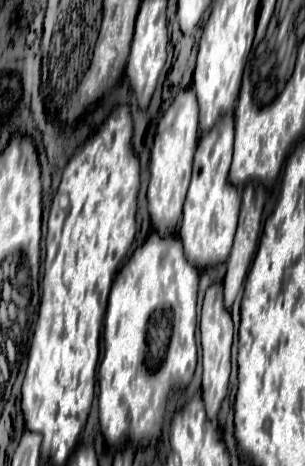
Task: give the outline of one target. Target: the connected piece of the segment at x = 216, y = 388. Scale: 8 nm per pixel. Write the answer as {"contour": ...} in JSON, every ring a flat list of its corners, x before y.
{"contour":[[214,282,206,294,202,304,202,316,200,316,200,332,202,332,202,398,206,404,206,414,214,422,216,414,220,410,220,404,228,392,228,378,231,373,231,350,232,350,232,319,230,312,224,306,222,300,222,284]]}

